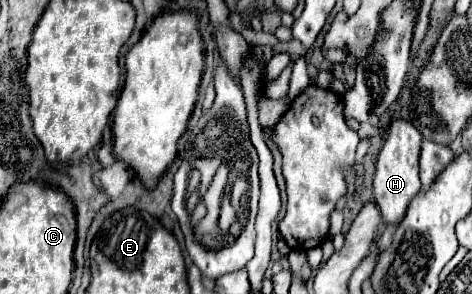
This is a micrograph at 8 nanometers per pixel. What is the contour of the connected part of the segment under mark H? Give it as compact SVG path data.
M402 118L392 120L384 138L384 146L380 148L380 154L378 154L376 174L374 174L374 198L386 224L400 222L412 198L420 192L420 178L418 178L420 150L422 150L420 132L408 120L402 120Z

